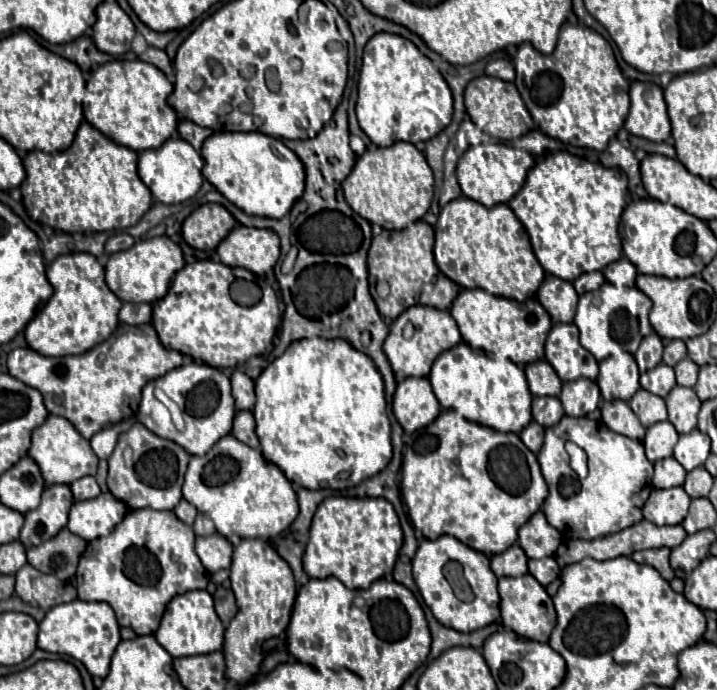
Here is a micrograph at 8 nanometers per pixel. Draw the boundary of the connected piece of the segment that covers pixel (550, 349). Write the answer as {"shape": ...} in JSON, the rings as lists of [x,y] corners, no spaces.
{"shape":[[[554,324],[546,338],[546,360],[554,366],[562,382],[598,376],[596,358],[578,342],[578,328],[574,324]]]}

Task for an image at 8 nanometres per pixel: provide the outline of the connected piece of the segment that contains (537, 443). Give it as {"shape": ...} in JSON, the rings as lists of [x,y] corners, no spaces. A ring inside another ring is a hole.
{"shape":[[[530,422],[522,432],[520,432],[520,438],[522,442],[532,450],[532,452],[538,452],[542,448],[542,442],[544,442],[544,426],[540,426],[538,422]]]}

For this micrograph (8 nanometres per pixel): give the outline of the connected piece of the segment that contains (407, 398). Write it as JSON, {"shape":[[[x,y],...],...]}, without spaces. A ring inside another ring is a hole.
{"shape":[[[404,378],[396,386],[394,414],[406,432],[428,426],[440,412],[440,402],[428,378]]]}

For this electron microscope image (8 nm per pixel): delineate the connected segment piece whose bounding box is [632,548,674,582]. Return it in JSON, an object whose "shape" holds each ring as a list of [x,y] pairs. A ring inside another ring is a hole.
{"shape":[[[650,548],[650,550],[640,550],[632,554],[632,560],[638,564],[648,564],[652,568],[656,568],[664,580],[672,580],[674,578],[674,570],[668,564],[668,556],[670,556],[670,548]]]}

